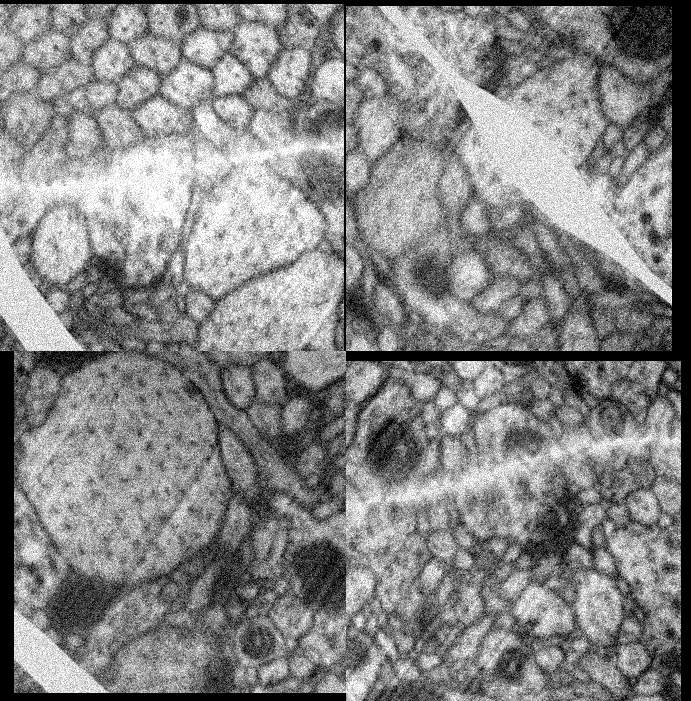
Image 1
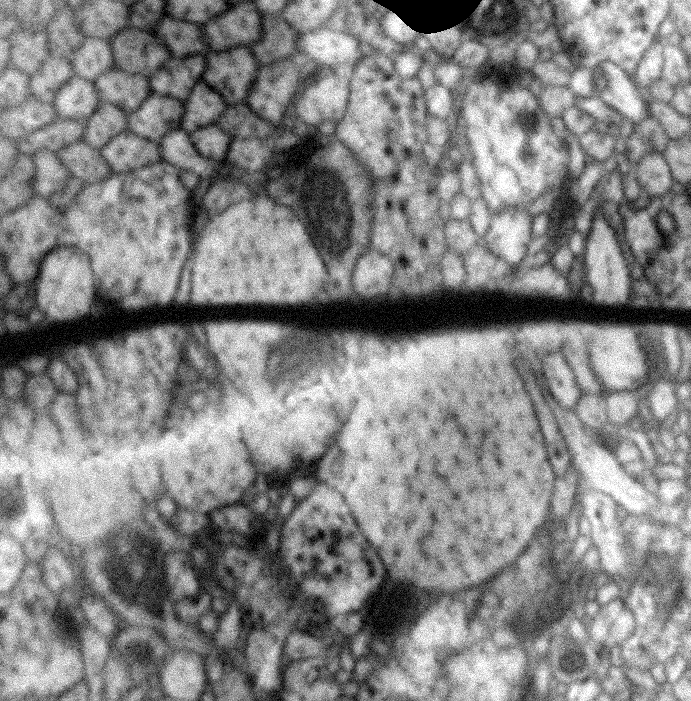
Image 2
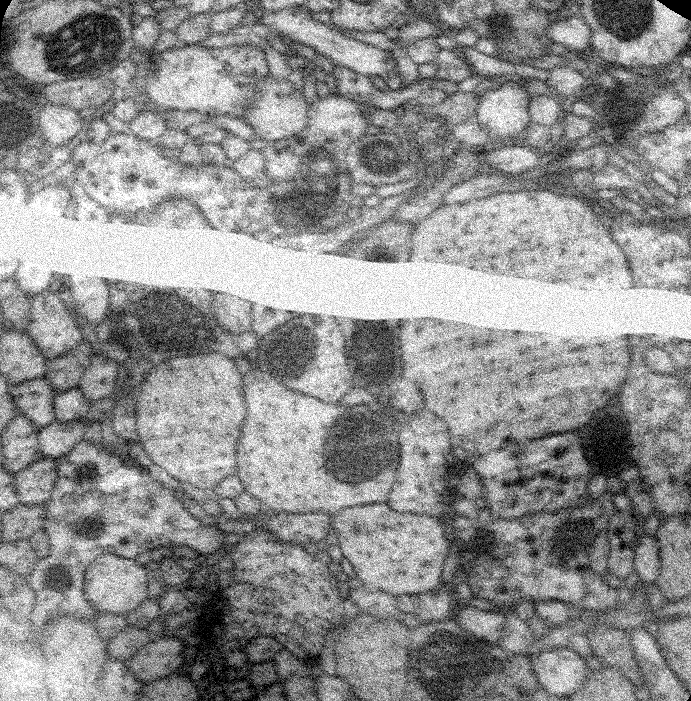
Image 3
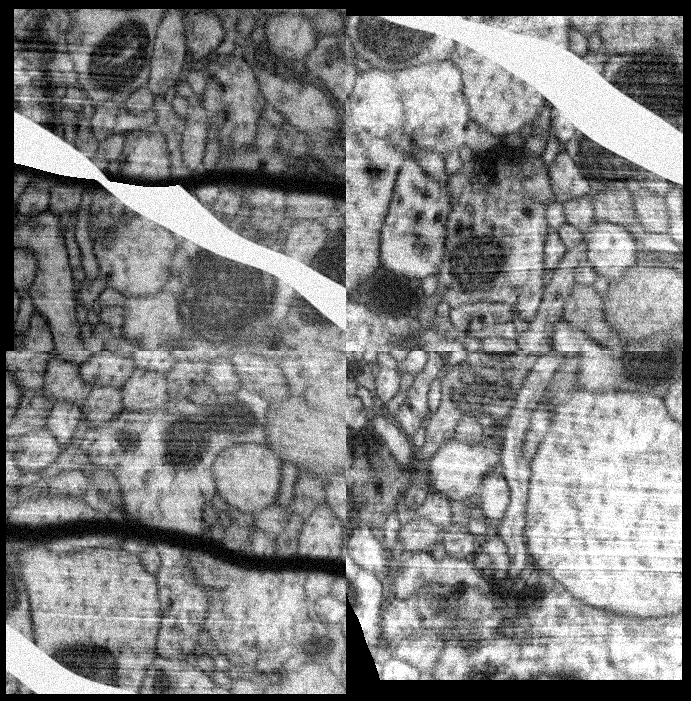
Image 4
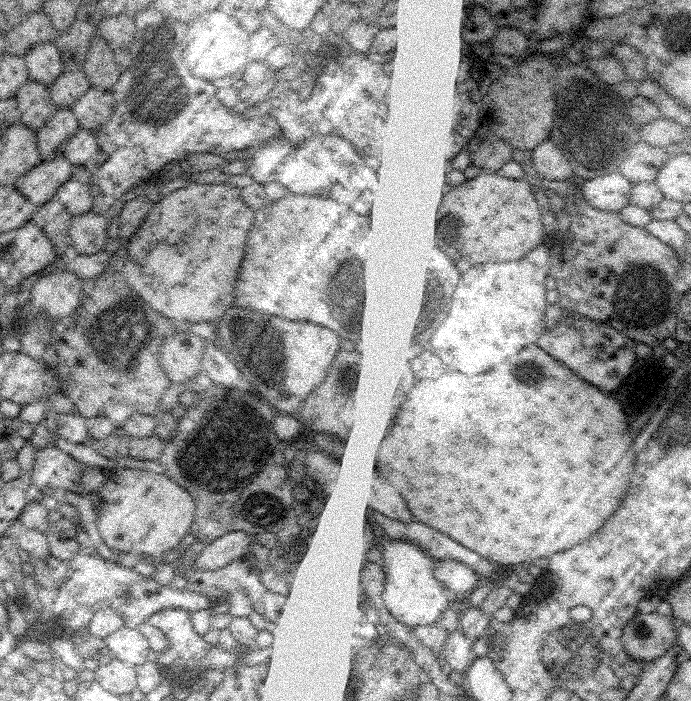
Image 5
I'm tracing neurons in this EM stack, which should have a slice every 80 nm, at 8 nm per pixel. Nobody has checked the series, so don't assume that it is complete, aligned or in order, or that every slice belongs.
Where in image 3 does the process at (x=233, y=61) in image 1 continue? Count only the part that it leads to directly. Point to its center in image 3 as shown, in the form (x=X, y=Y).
(x=35, y=400)

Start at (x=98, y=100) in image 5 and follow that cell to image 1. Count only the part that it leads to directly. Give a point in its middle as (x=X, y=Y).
(x=156, y=117)

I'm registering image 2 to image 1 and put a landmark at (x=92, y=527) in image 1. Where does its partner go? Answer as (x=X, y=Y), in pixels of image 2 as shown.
(x=409, y=527)

